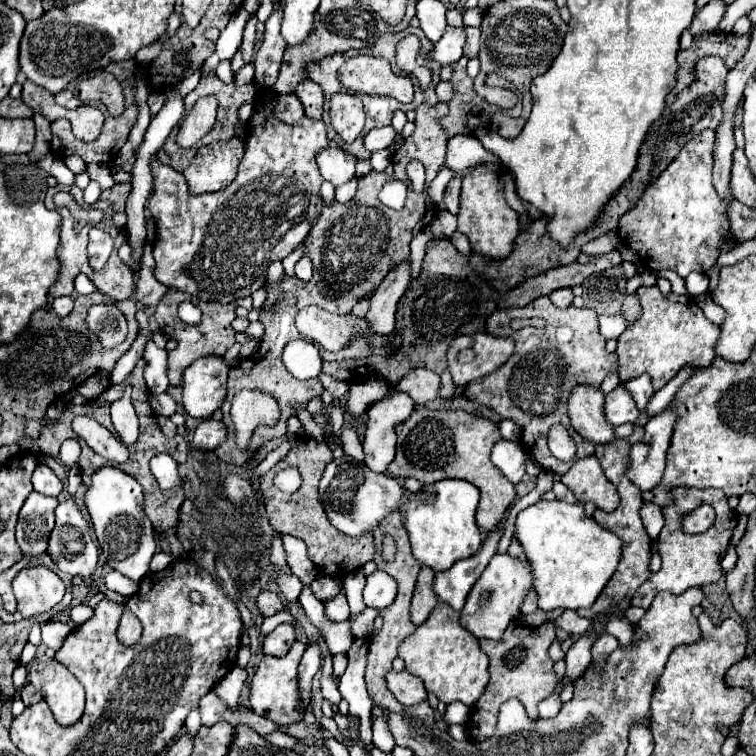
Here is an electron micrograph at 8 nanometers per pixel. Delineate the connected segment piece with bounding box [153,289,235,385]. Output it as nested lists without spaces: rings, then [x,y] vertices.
[[[169,289],[163,299],[159,301],[157,309],[155,309],[155,321],[159,323],[161,331],[175,339],[179,345],[169,351],[169,369],[167,369],[167,375],[169,375],[169,381],[171,385],[181,385],[181,375],[185,371],[187,365],[191,365],[195,359],[199,357],[205,357],[205,355],[225,355],[229,347],[233,347],[235,343],[235,331],[231,327],[233,319],[235,319],[235,305],[221,305],[219,302],[215,301],[197,301],[197,307],[201,309],[203,313],[203,319],[199,325],[191,327],[191,325],[185,325],[179,321],[177,317],[177,307],[179,307],[179,301],[189,301],[191,295],[183,293],[183,291],[175,291],[175,289]]]

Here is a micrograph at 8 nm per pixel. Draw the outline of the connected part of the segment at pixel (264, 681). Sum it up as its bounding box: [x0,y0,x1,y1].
[249,643,307,725]

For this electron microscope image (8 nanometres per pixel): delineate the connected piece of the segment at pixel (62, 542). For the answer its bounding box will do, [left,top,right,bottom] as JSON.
[49,497,99,577]

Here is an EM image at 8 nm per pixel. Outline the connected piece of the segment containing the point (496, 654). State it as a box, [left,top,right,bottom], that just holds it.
[467,621,557,741]

